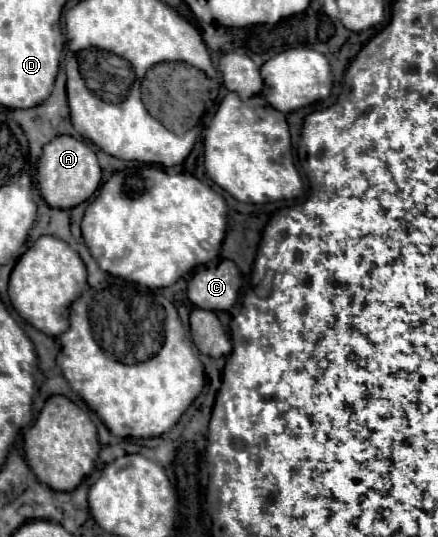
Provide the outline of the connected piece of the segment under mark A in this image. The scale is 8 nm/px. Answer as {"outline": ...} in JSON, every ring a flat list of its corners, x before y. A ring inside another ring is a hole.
{"outline":[[70,135,54,137,46,147,38,161,38,187,44,197,44,201,50,207,58,209,72,209,84,201,88,201,96,189,100,187,100,165,96,159,96,153,80,139,74,139]]}

